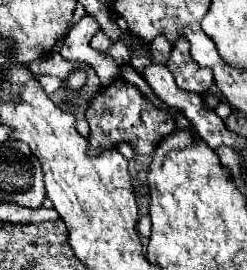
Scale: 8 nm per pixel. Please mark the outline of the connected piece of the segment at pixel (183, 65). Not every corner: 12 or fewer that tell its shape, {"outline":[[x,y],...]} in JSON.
{"outline":[[180,37],[166,65],[178,87],[210,91],[212,71],[190,57],[190,43]]}

